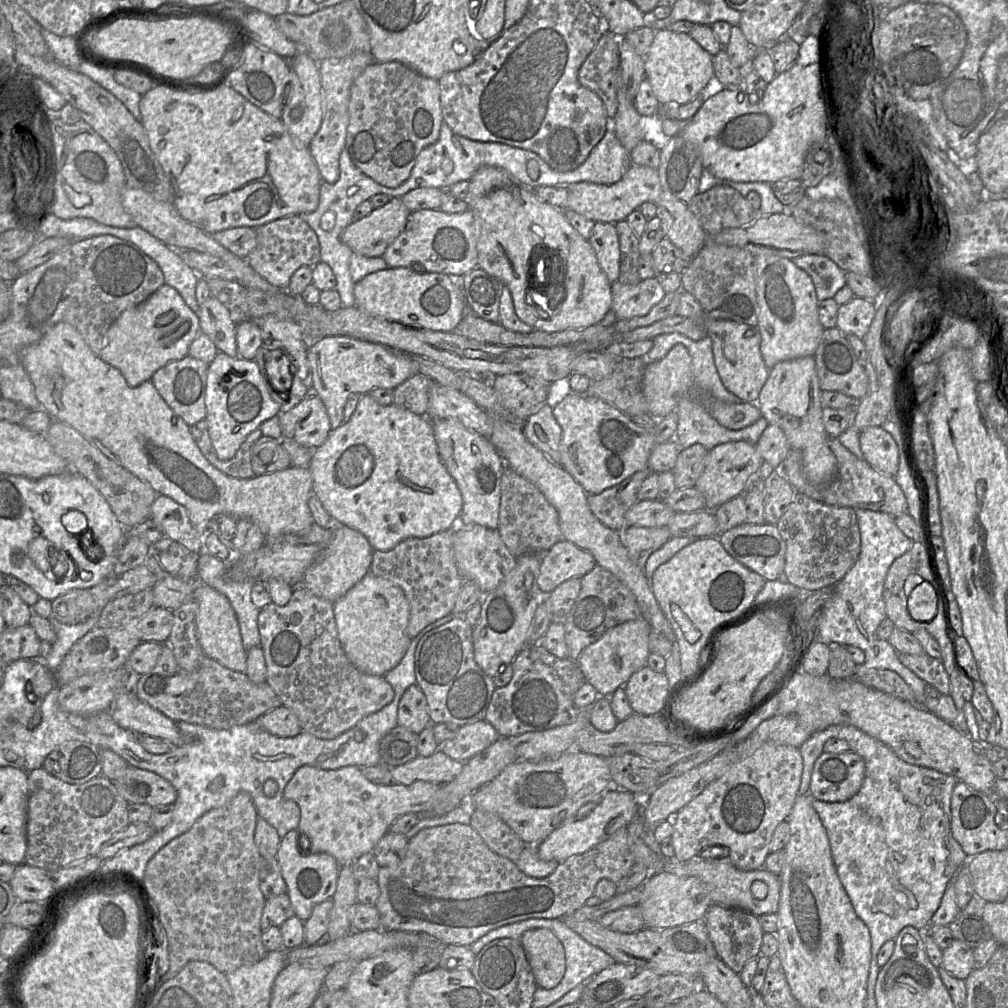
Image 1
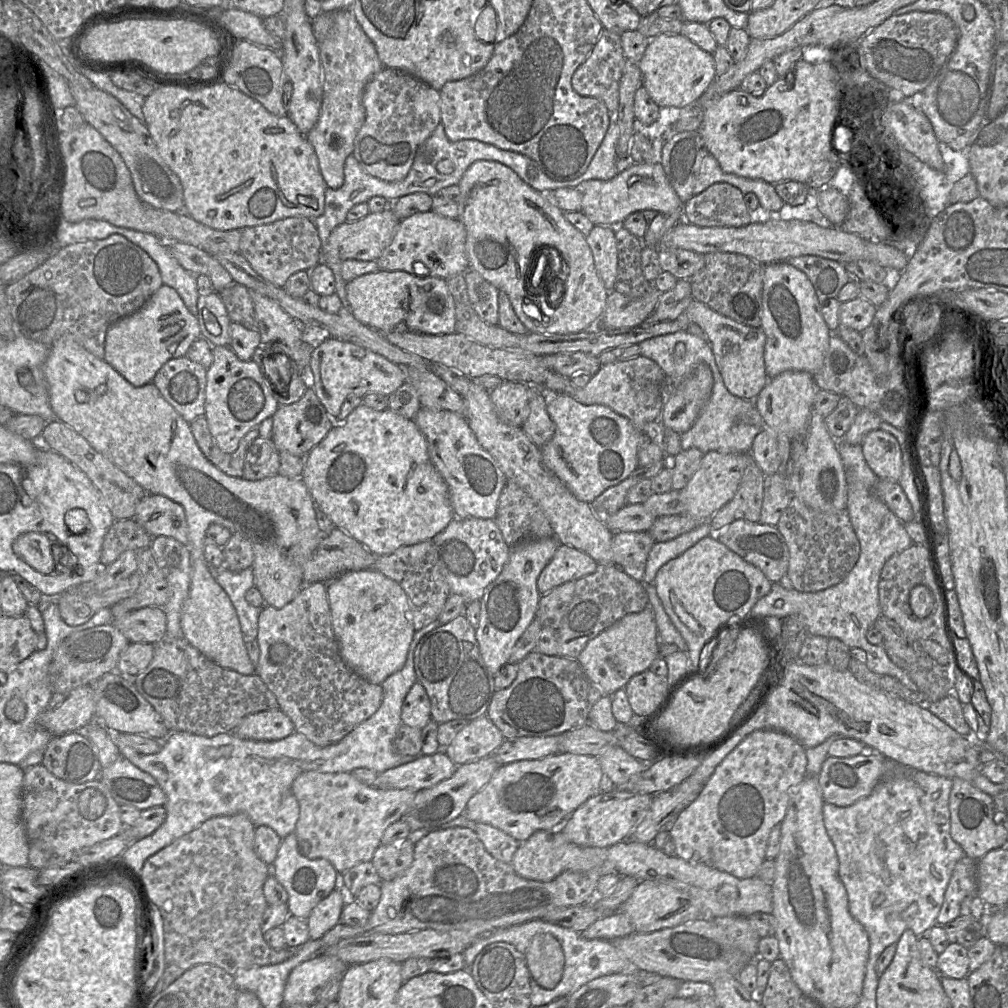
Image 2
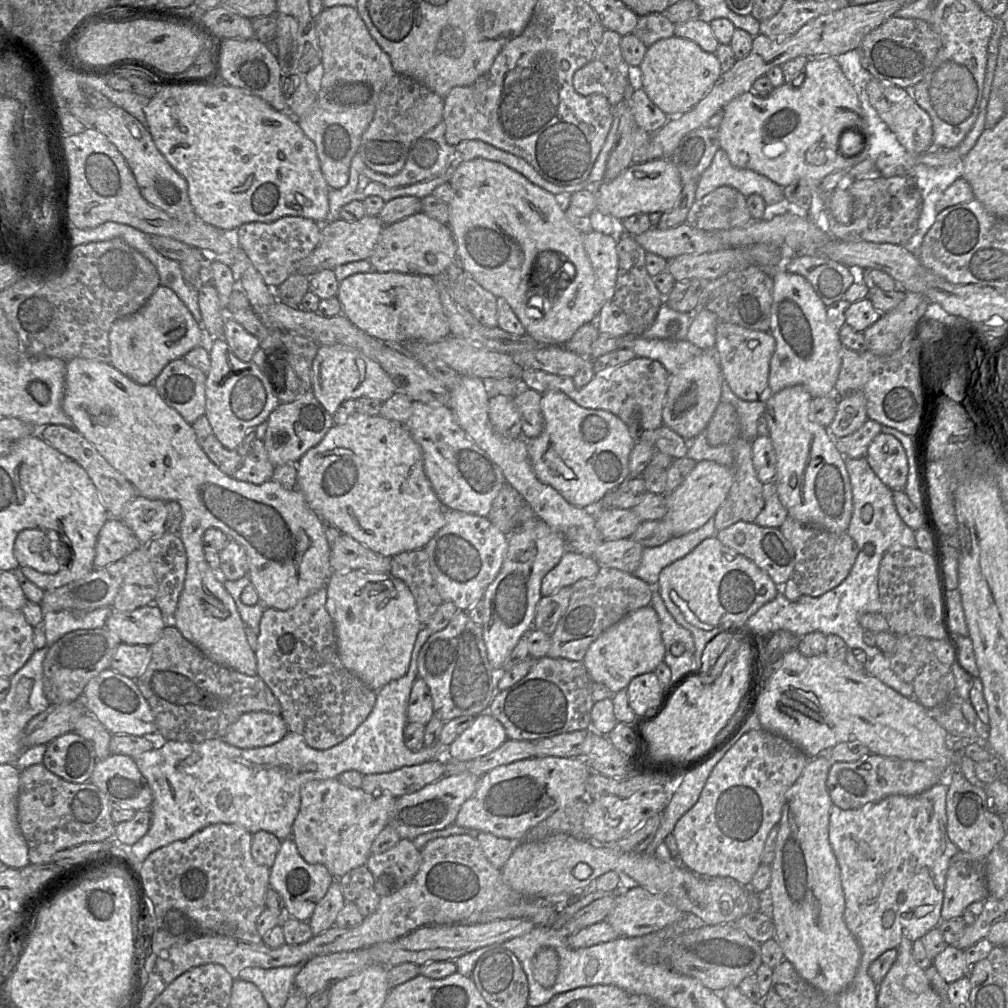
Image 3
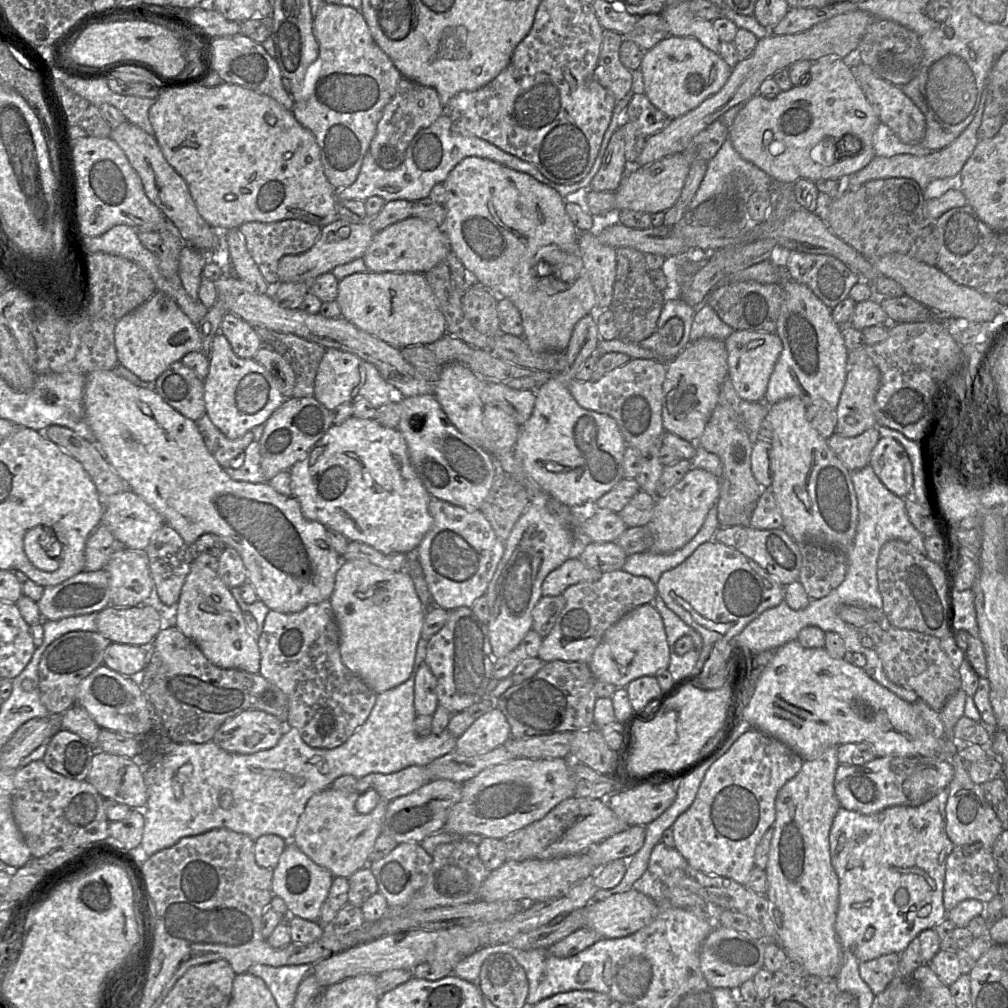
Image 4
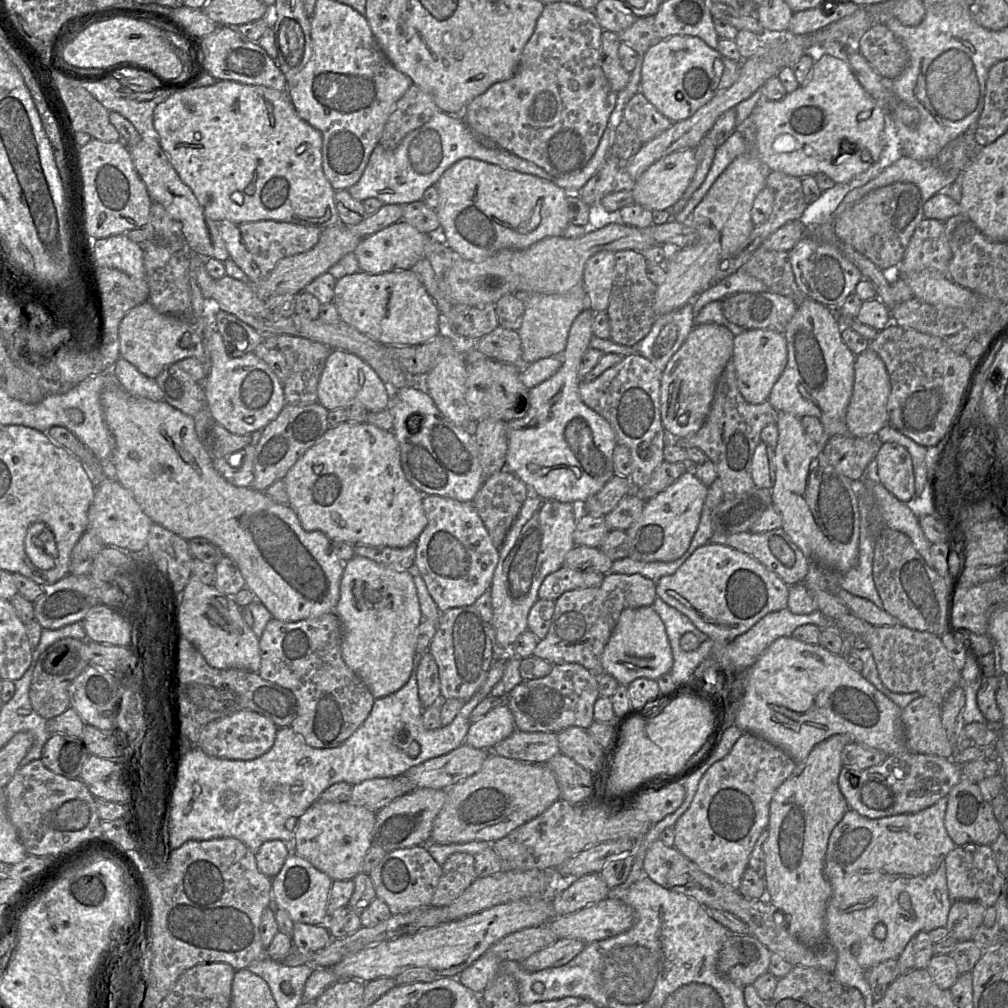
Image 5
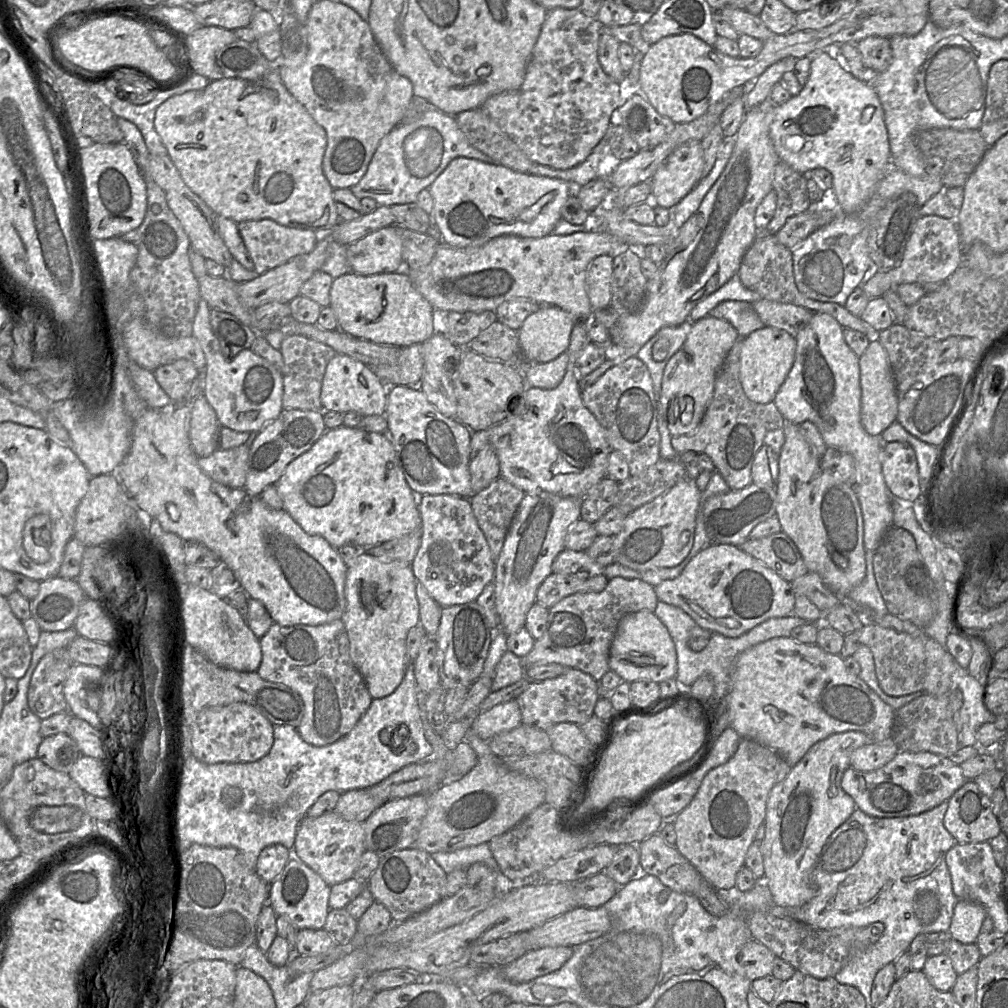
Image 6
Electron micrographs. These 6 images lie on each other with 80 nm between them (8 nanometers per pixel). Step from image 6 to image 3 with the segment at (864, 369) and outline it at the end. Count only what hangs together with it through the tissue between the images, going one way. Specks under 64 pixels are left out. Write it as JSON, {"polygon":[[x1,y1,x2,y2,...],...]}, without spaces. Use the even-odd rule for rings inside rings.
{"polygon":[[851,392,838,397,837,412,827,427,833,438,842,438,857,431,869,418,863,392]]}

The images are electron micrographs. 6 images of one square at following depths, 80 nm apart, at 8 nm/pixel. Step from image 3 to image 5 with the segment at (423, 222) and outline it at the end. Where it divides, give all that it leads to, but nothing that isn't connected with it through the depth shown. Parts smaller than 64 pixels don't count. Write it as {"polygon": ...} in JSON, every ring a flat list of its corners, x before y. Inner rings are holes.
{"polygon":[[401,220,362,238,353,253,362,272,380,274,397,270,409,270,422,258,428,236,430,235,418,231,407,222]]}

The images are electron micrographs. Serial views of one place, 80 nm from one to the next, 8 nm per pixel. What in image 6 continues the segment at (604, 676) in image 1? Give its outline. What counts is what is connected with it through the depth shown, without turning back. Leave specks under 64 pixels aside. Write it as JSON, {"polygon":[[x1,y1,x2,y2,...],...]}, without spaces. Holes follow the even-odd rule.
{"polygon":[[643,610,629,613,620,620,610,647,609,668,628,683,651,680,659,684,675,678,675,645,667,628,653,612]]}

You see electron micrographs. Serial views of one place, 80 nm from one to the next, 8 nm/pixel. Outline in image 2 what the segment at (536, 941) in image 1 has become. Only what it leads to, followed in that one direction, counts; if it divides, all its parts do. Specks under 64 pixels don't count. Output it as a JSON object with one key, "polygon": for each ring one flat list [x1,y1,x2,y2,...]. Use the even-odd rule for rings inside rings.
{"polygon":[[536,934,525,957,531,978,543,989,555,988,564,969,564,954,559,941,551,934]]}

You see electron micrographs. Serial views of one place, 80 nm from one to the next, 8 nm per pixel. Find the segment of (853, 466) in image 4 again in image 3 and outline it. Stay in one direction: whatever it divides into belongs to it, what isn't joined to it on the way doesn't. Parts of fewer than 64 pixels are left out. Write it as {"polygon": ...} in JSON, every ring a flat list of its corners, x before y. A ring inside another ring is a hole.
{"polygon":[[868,419,857,431,842,438,834,438,838,451,844,458,866,457,871,441,881,433,881,424]]}

